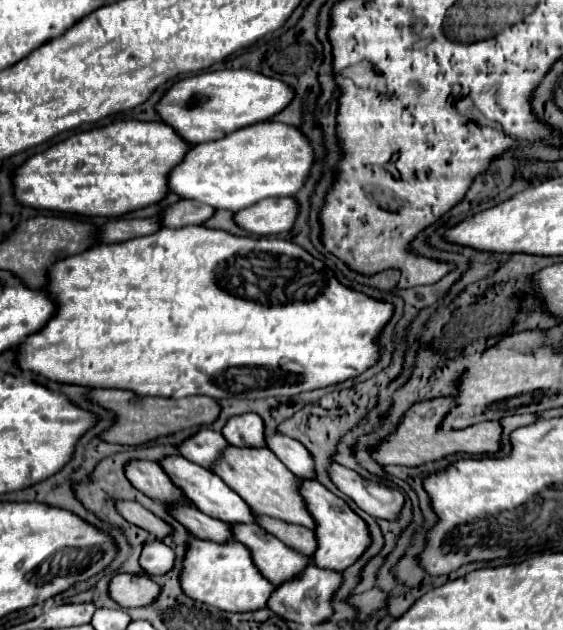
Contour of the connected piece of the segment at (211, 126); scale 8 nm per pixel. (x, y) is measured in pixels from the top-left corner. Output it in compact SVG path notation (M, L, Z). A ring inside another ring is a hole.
M252 70L202 72L172 84L154 106L160 120L174 128L188 144L218 140L238 128L264 122L284 110L294 92L282 80L268 78Z

